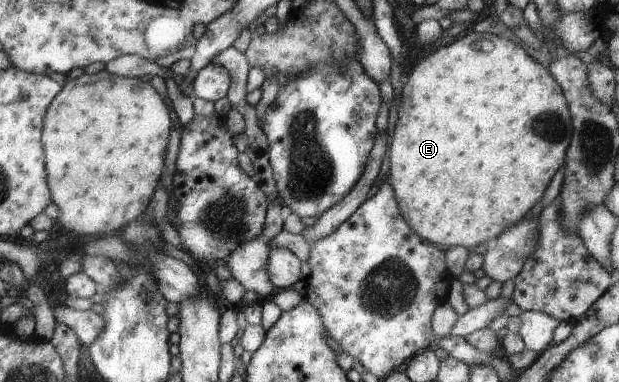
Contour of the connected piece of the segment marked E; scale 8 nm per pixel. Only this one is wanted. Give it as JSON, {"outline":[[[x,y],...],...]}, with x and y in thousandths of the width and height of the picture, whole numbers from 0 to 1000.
{"outline":[[[756,84],[748,97],[730,107],[725,118],[711,123],[683,149],[664,178],[659,212],[649,223],[643,301],[630,385],[627,385],[627,421],[630,421],[630,474],[633,495],[640,495],[640,529],[653,581],[664,594],[677,620],[711,649],[746,647],[759,657],[775,641],[779,631],[795,634],[814,599],[829,586],[838,586],[847,558],[876,516],[889,463],[911,421],[914,385],[922,377],[924,332],[921,291],[914,285],[914,259],[903,217],[885,191],[882,175],[869,168],[856,141],[850,141],[834,110],[808,102],[801,89]]]}

